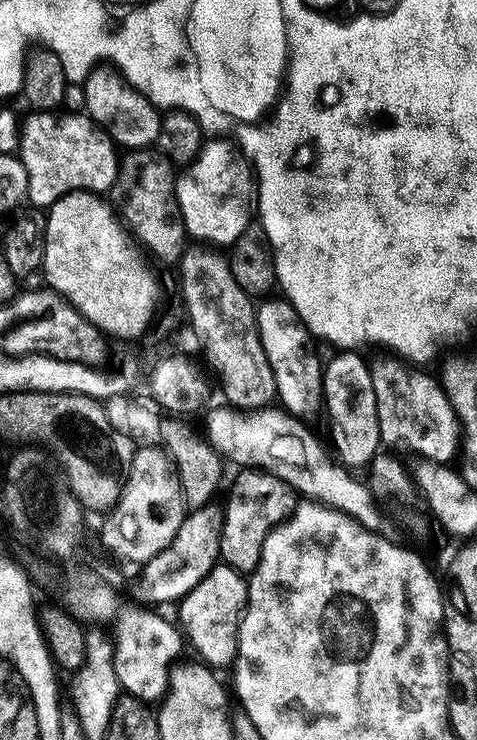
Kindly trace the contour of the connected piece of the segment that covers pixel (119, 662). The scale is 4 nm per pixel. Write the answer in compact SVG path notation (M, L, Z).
M136 604L117 610L116 621L112 624L110 655L116 683L127 695L137 696L145 702L163 697L168 687L170 665L181 657L182 632L173 621L172 624L166 617L148 608L139 608Z

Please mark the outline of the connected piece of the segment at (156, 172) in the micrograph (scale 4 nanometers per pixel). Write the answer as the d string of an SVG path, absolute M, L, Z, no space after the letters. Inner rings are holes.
M151 147L128 150L118 160L118 188L124 191L124 200L136 211L136 228L139 239L151 252L162 260L175 263L184 255L186 247L186 233L184 230L184 219L180 217L180 207L176 201L176 181L178 179L177 169L163 151L154 151Z

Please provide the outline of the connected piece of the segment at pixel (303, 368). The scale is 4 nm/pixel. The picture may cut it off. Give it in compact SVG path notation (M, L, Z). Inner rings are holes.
M273 298L265 299L256 309L256 321L258 322L258 330L262 338L262 350L266 350L266 358L270 362L270 370L274 370L276 394L283 411L288 412L291 416L309 418L308 416L314 415L319 408L321 410L322 405L325 403L322 359L320 360L319 354L316 353L315 346L312 345L312 343L314 343L312 333L309 332L308 327L300 321L298 314L294 310L294 306L283 298L277 298L277 300L272 299Z

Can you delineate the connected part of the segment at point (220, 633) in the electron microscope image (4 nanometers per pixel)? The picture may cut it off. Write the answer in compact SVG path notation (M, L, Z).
M217 562L179 601L180 620L179 627L186 635L186 640L196 647L196 652L203 663L213 669L221 670L227 666L235 665L236 651L238 650L238 638L240 637L240 617L244 614L244 608L248 604L248 582L241 573L234 571L228 564Z

